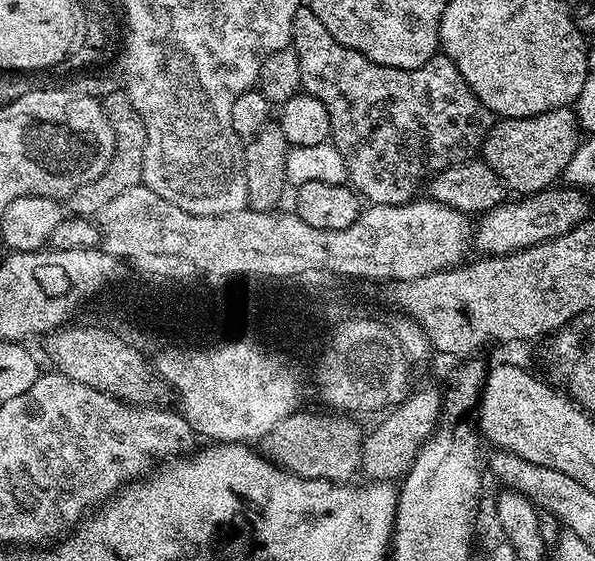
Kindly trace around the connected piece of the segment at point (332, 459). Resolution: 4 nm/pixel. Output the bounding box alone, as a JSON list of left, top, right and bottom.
[260,409,362,480]

